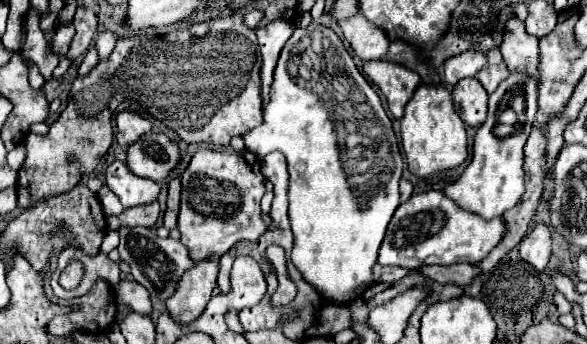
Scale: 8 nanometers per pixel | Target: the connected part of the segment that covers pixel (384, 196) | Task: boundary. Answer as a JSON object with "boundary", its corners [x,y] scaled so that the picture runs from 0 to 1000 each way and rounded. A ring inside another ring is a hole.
{"boundary":[[[542,67],[501,84],[467,201],[460,294],[450,311],[450,358],[422,381],[416,410],[419,433],[440,459],[463,439],[484,445],[494,497],[491,631],[501,677],[497,765],[518,817],[552,858],[552,869],[572,887],[593,887],[620,846],[617,828],[634,828],[637,817],[634,776],[644,759],[647,706],[681,596],[678,526],[685,509],[685,451],[647,282],[613,218],[566,84]]]}

